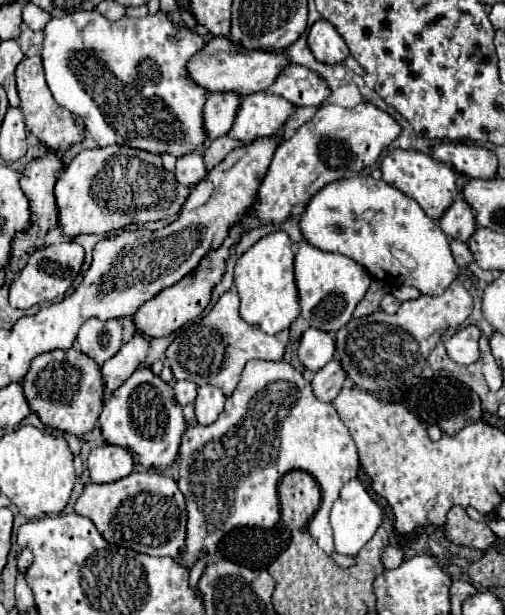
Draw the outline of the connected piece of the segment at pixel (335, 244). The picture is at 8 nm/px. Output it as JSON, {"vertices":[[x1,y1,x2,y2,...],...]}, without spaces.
{"vertices":[[354,175,322,187,300,219,302,235,322,251,342,253,386,285,412,285,424,295,442,295,458,277,442,229,422,207,386,181]]}

